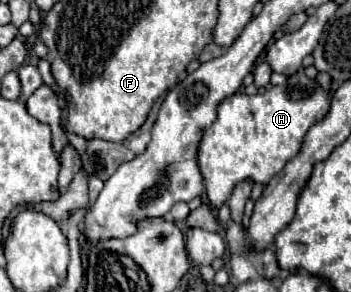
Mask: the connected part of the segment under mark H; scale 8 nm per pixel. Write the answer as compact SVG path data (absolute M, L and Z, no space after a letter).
M303 71L265 93L245 95L243 91L237 91L223 99L217 107L217 119L203 133L197 151L209 205L219 209L227 203L233 187L243 179L267 185L299 153L307 129L319 123L329 107L331 93L323 91L315 79L305 77Z

